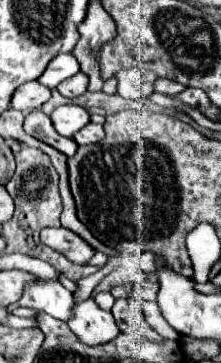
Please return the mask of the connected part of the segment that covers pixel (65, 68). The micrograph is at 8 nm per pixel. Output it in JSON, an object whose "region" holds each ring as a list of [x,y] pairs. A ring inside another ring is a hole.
{"region":[[[72,53],[68,55],[56,55],[52,61],[50,61],[50,67],[46,67],[46,71],[40,75],[40,83],[54,89],[58,87],[64,79],[76,75],[80,71],[78,67],[78,59],[74,59]]]}

